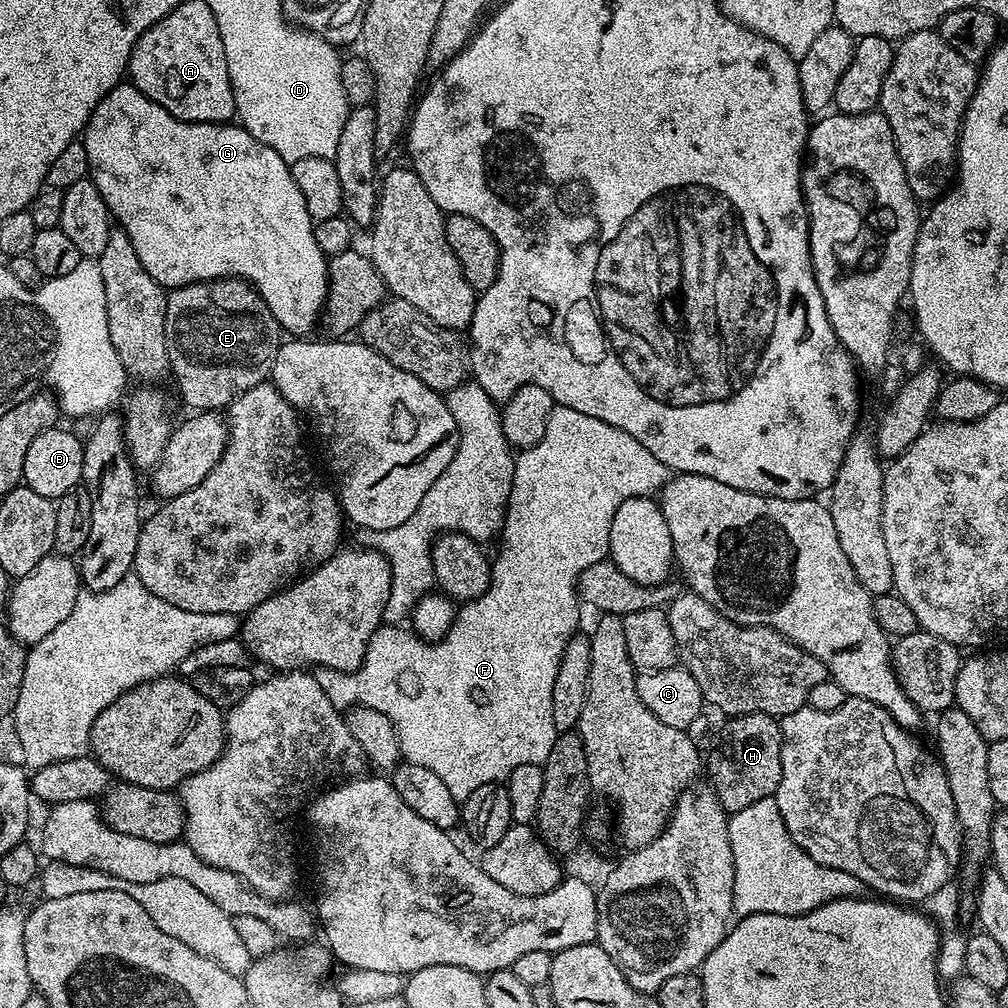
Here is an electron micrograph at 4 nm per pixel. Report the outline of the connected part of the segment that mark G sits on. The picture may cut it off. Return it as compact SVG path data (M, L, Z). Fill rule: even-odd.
M121 82L114 90L110 90L98 102L98 106L92 111L92 116L88 119L88 125L82 133L82 142L86 146L86 158L90 158L90 179L98 186L98 194L106 202L108 211L112 213L112 219L118 225L119 231L125 232L130 238L130 246L134 246L134 254L138 254L138 259L154 278L166 290L181 288L187 284L200 284L204 280L227 280L235 278L237 280L249 281L256 293L270 306L270 314L274 314L276 321L280 323L281 329L285 333L296 338L304 338L315 324L319 323L324 301L328 298L328 261L329 257L318 250L318 242L314 242L314 223L310 210L306 210L306 201L302 199L302 190L298 190L298 185L292 177L292 169L270 146L258 142L254 134L250 134L236 122L226 124L207 124L206 122L186 122L174 118L158 102L146 98L142 90L138 90L131 82Z

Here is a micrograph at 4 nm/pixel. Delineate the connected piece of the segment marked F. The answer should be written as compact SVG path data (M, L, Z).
M559 406L553 407L550 418L546 422L546 434L542 434L542 442L538 442L533 448L525 448L515 457L515 466L513 470L512 488L509 490L507 511L504 514L504 522L502 529L502 539L500 544L500 557L494 560L492 564L492 581L490 586L476 600L470 600L459 605L458 611L455 613L452 625L448 627L448 632L443 637L435 642L416 635L415 631L409 630L404 626L381 626L370 638L368 649L364 655L362 666L356 672L335 672L333 668L315 669L314 675L318 686L322 686L322 690L326 690L326 698L330 698L330 702L335 708L347 710L353 706L360 705L365 708L373 708L382 714L386 714L386 718L390 718L390 722L394 722L394 730L398 734L398 742L400 743L400 755L407 763L417 764L418 766L426 766L426 770L434 770L434 774L438 774L438 778L442 778L444 783L450 790L450 794L454 794L454 798L458 802L463 802L470 798L470 794L474 794L474 790L478 790L478 786L483 784L494 784L497 782L507 781L510 773L518 766L526 766L527 764L543 765L544 759L550 754L550 750L554 746L558 735L554 726L554 718L552 717L552 691L554 690L554 678L558 674L558 666L562 654L566 650L566 646L572 641L572 637L577 635L580 624L580 608L582 609L582 601L578 595L578 577L580 573L585 572L590 566L594 566L599 560L605 559L608 556L608 543L610 542L610 522L614 522L614 514L618 514L618 506L622 506L622 502L626 502L635 496L651 497L653 494L659 493L660 489L668 483L670 479L670 470L662 462L658 462L658 458L654 458L654 454L650 454L650 450L646 450L646 446L642 446L642 442L638 442L634 438L630 438L630 434L626 434L626 430L618 430L614 426L610 426L606 422L602 422L598 418L590 418L590 414L578 414L578 410L570 410Z

